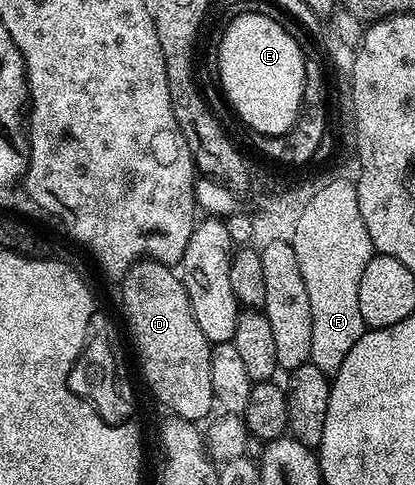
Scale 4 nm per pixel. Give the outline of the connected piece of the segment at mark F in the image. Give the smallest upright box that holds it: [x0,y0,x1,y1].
[290,180,373,375]

